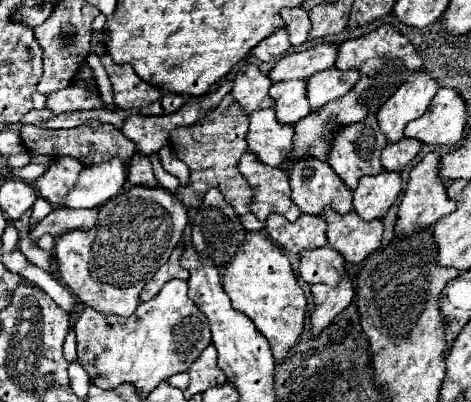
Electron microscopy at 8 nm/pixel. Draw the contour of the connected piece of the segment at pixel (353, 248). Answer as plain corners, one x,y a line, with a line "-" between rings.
326,208
322,214
328,222
328,244
342,254
342,258
350,264
360,264
372,252
380,248
382,240
382,220
364,222
354,210
346,216
336,214
332,208

